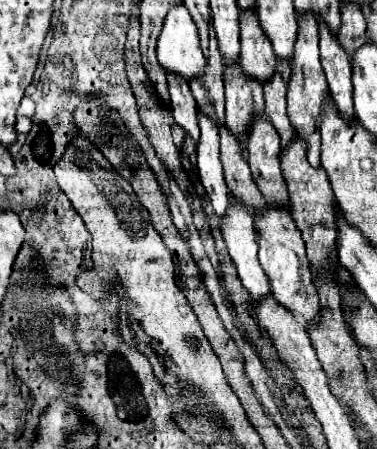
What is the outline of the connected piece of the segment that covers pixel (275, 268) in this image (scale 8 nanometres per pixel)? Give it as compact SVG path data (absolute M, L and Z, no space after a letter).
M268 206L268 210L262 210L254 218L254 228L258 234L258 246L260 246L260 264L270 278L272 296L274 300L290 310L292 314L302 316L308 324L320 322L320 298L316 294L316 286L312 282L312 272L306 258L304 240L300 236L300 230L296 228L292 216L288 210L278 210L274 206Z

